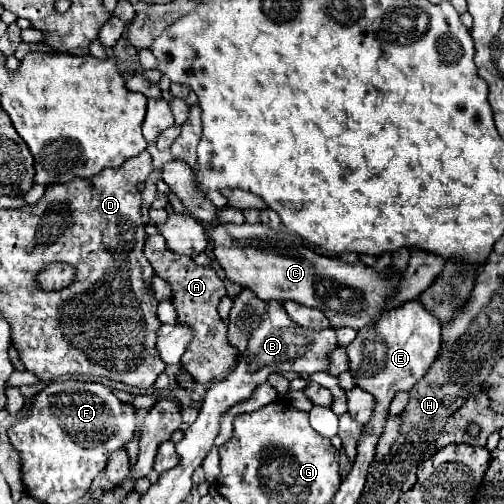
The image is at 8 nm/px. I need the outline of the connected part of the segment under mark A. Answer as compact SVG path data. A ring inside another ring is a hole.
M151 234L145 244L145 256L155 268L157 276L167 280L173 286L173 300L181 318L181 324L187 324L193 328L193 342L189 344L187 352L181 358L183 368L197 380L197 382L211 382L221 378L225 372L229 372L237 360L239 350L227 342L227 326L217 314L217 304L225 296L225 286L219 280L217 272L207 266L199 266L193 262L191 256L175 254L167 248L167 242L161 234Z

